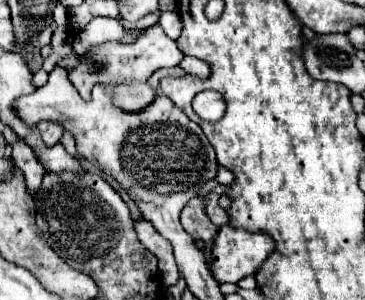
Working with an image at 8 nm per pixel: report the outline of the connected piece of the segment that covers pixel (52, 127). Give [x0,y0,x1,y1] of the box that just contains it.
[38,122,64,146]

